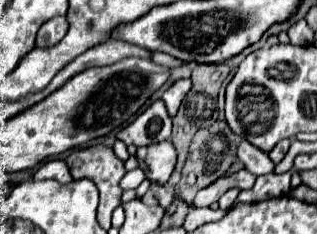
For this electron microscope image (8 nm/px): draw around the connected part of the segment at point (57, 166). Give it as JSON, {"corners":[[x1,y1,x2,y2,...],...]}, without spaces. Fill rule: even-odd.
{"corners":[[54,159,54,161,46,161,46,163,34,173,34,179,36,179,36,181,54,179,54,181,66,185,66,183,72,181,72,175,70,175,70,171,68,171,68,167,66,167,64,161]]}

